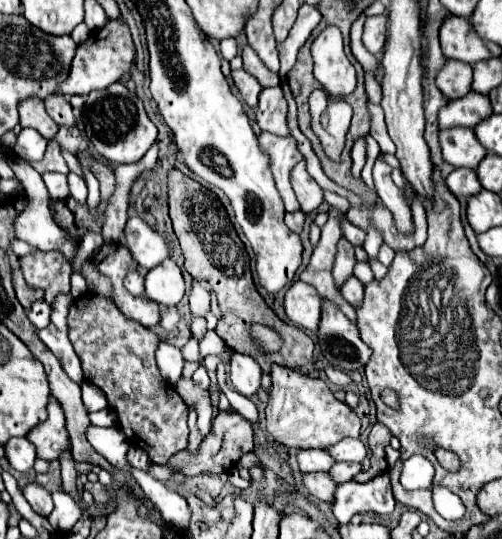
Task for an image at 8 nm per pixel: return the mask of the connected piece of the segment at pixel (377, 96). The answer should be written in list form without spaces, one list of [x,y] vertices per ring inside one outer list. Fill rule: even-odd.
[[[365,72],[365,86],[367,86],[367,94],[369,94],[369,102],[379,104],[381,102],[381,84],[375,80],[375,76]]]

